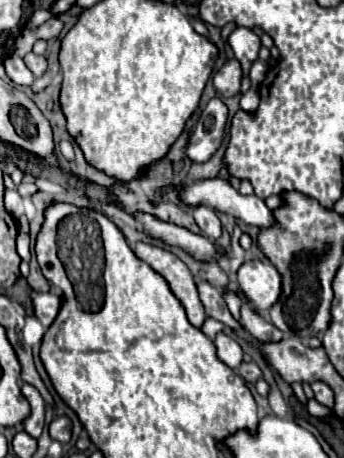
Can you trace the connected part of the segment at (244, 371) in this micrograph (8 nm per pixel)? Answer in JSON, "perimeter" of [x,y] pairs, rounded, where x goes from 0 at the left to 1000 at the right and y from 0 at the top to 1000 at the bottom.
{"perimeter":[[[706,790],[701,799],[695,799],[695,821],[712,830],[712,834],[747,834],[753,825],[759,825],[759,808],[753,808],[753,799],[741,795],[741,790]]]}

